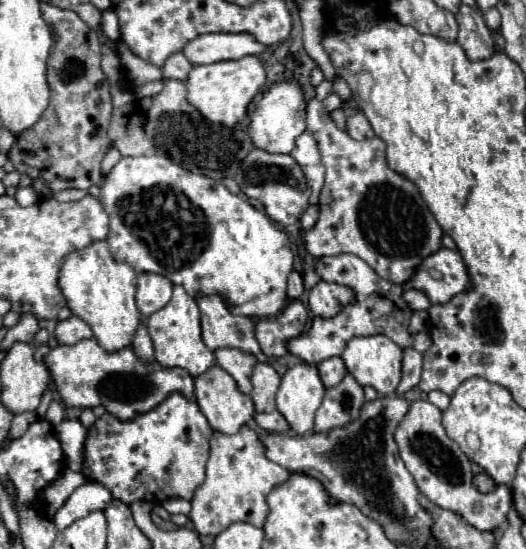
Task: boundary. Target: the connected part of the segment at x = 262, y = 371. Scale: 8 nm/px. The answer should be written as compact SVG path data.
M258 362L252 372L252 400L258 412L276 410L276 392L280 386L278 372L268 362Z

